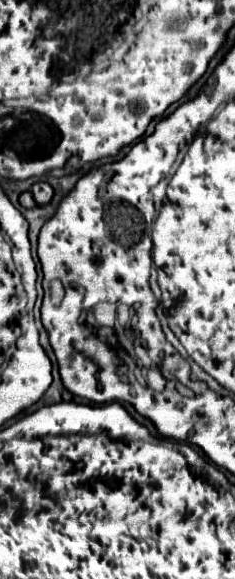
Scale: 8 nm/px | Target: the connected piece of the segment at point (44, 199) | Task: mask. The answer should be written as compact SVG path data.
M39 181L39 183L35 183L31 187L31 193L33 193L37 205L47 205L51 201L51 197L53 197L53 187L49 183L45 183L45 181Z

